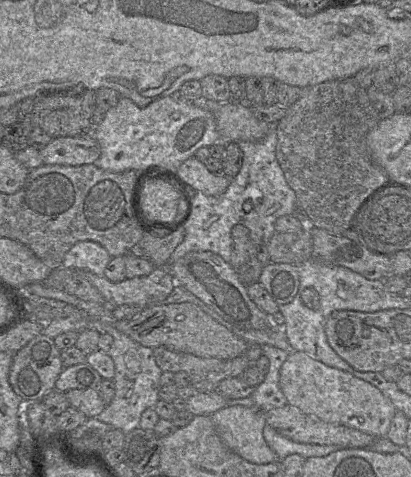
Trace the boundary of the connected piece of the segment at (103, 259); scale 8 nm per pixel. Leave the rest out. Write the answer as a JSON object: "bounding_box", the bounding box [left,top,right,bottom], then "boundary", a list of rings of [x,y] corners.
{"bounding_box":[63,241,112,276],"boundary":[[[93,241],[75,243],[63,257],[63,267],[87,270],[97,276],[104,276],[104,271],[112,259],[107,250]]]}

